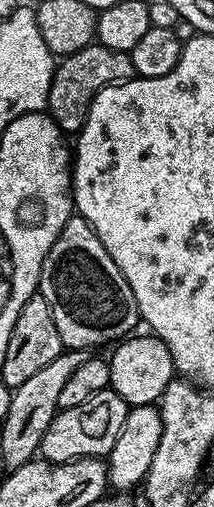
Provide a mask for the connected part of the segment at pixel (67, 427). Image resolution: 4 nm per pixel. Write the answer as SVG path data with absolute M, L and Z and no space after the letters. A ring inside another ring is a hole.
M110 389L89 397L89 401L81 401L81 405L73 405L73 409L56 410L45 437L41 437L38 454L49 463L107 457L125 425L128 410L124 399Z

